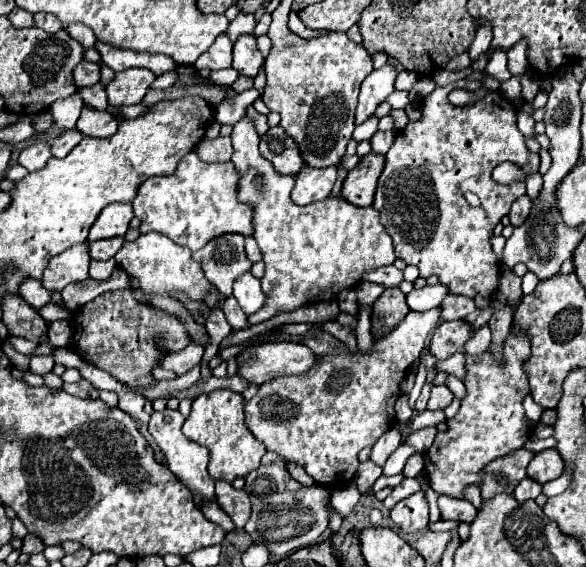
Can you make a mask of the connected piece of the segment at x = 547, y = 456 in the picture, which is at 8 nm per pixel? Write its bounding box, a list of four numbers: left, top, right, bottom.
[527,448,565,484]

